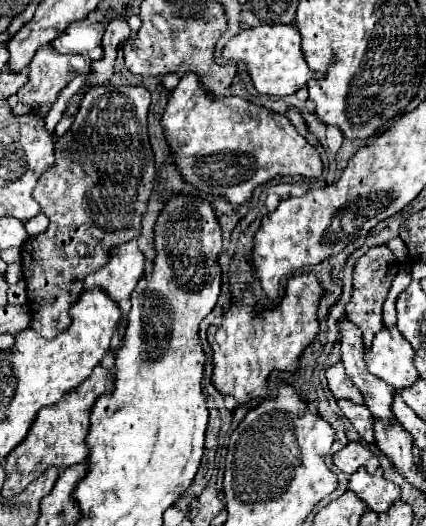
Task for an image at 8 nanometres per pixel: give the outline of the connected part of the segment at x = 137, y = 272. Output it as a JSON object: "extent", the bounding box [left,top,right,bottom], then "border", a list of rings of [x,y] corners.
{"extent":[84,241,146,303],"border":[[[128,241],[124,245],[114,247],[110,251],[108,263],[86,277],[84,289],[100,287],[118,303],[130,297],[130,293],[134,291],[136,283],[144,273],[144,267],[146,259],[138,249],[138,241]]]}

